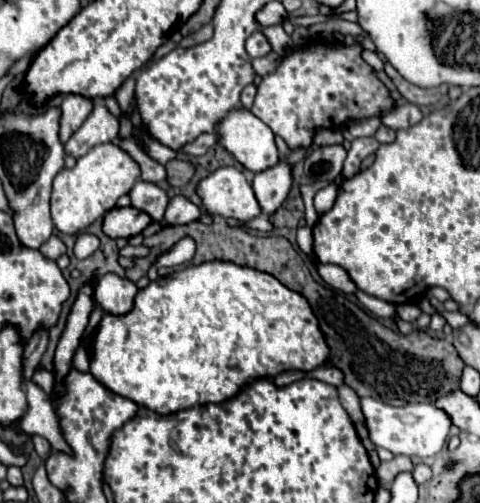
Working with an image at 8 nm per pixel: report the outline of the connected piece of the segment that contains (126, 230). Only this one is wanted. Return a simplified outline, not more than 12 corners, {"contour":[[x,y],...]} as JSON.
{"contour":[[114,207],[104,215],[108,237],[142,233],[150,217],[134,207]]}

